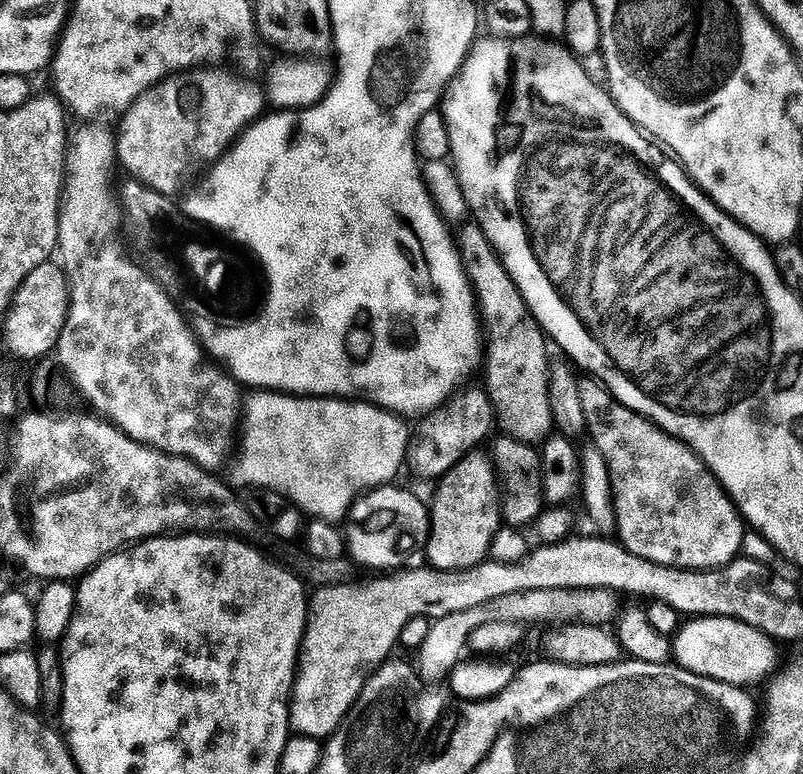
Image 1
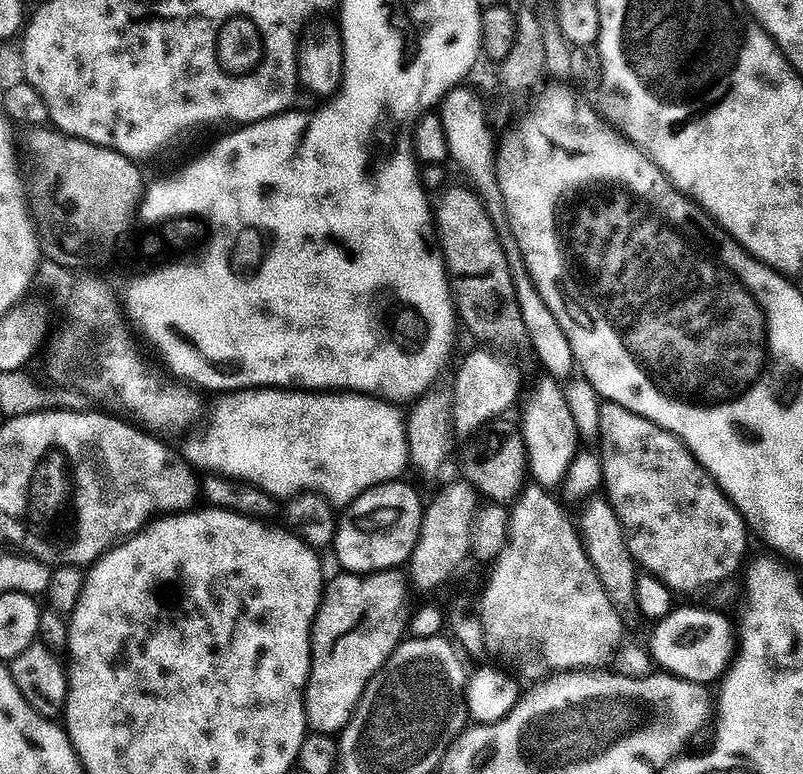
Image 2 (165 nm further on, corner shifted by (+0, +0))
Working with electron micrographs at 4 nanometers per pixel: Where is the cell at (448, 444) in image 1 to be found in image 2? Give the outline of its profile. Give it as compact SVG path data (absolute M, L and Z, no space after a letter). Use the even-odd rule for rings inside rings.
M472 352L464 360L460 373L456 376L456 392L452 406L452 419L457 433L471 437L480 429L507 417L508 411L520 396L524 376L516 368L511 368L504 360L499 360L492 352Z

